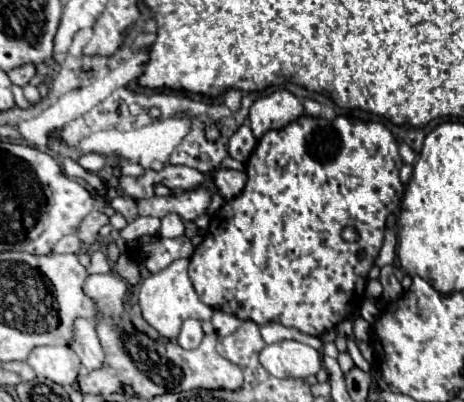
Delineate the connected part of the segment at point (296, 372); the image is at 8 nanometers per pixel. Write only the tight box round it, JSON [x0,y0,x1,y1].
[259,340,321,378]

